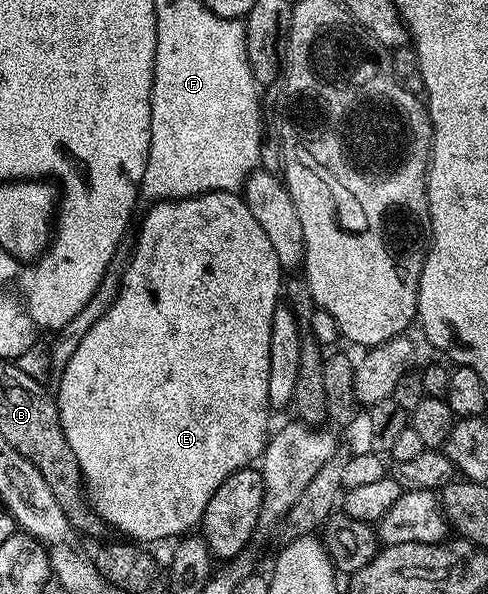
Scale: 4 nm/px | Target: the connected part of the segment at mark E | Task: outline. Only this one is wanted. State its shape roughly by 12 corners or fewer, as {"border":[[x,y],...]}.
{"border":[[158,201],[58,379],[103,524],[182,537],[272,434],[284,272]]}

